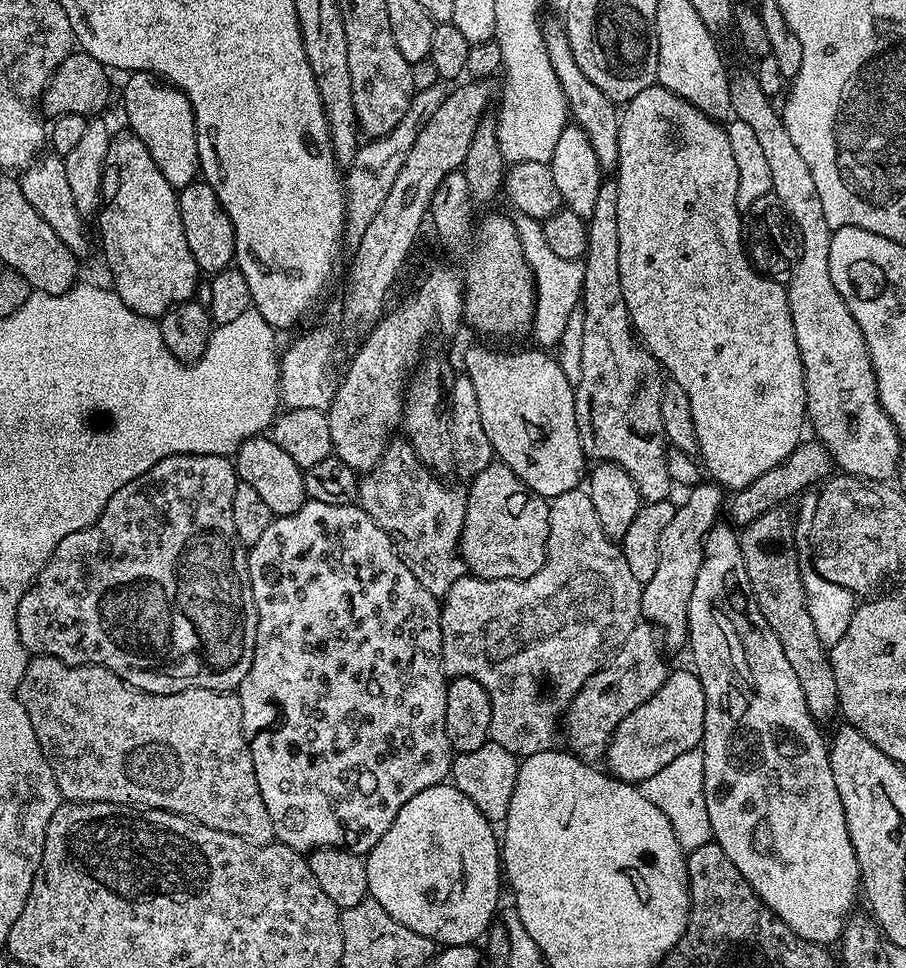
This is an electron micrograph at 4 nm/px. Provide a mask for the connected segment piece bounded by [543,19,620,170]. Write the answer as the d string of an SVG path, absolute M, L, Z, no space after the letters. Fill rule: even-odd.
M559 19L552 20L543 25L544 41L548 47L550 64L554 66L554 74L558 74L558 82L562 86L562 94L568 103L569 117L574 121L575 127L590 138L590 144L594 146L594 154L598 157L601 169L615 169L620 155L618 154L618 126L620 125L620 112L617 105L574 62L574 50L570 50L570 38L566 34L563 23Z

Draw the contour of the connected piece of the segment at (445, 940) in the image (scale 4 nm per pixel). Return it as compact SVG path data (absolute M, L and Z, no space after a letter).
M451 783L435 784L426 790L422 790L422 794L414 794L414 798L410 798L410 802L406 802L406 806L402 806L402 810L398 810L394 822L390 822L390 830L386 830L386 834L382 834L382 838L378 838L376 845L366 853L364 865L366 866L369 897L380 903L382 910L386 910L386 914L390 914L390 918L402 922L402 926L410 926L410 930L430 938L437 945L475 945L477 943L476 939L479 941L488 931L488 928L493 925L494 917L502 904L502 901L500 902L500 884L502 888L502 844L498 839L497 833L496 836L492 833L492 828L494 828L493 821L488 820L482 814L482 810L478 810L478 806L474 806L474 802L470 802L470 798L466 798L466 794L462 794L457 788L453 788Z

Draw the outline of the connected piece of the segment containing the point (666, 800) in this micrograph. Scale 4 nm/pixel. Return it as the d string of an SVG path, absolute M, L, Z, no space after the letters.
M697 750L687 752L674 758L670 766L662 766L658 774L643 781L642 791L666 818L670 818L670 826L674 826L674 834L680 847L691 850L698 846L706 846L712 840L710 814L706 814L706 794L704 793L704 754Z

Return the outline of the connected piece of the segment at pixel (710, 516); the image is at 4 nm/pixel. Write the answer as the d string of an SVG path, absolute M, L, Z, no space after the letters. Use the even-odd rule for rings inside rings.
M701 482L689 487L687 492L684 504L676 504L674 518L670 518L666 530L662 530L662 538L658 538L658 571L650 582L642 585L640 594L640 615L658 629L663 647L668 650L683 649L687 645L690 594L694 591L694 578L698 578L698 570L702 570L704 540L718 523L716 515L720 507L723 509L726 504L725 489L715 482Z

